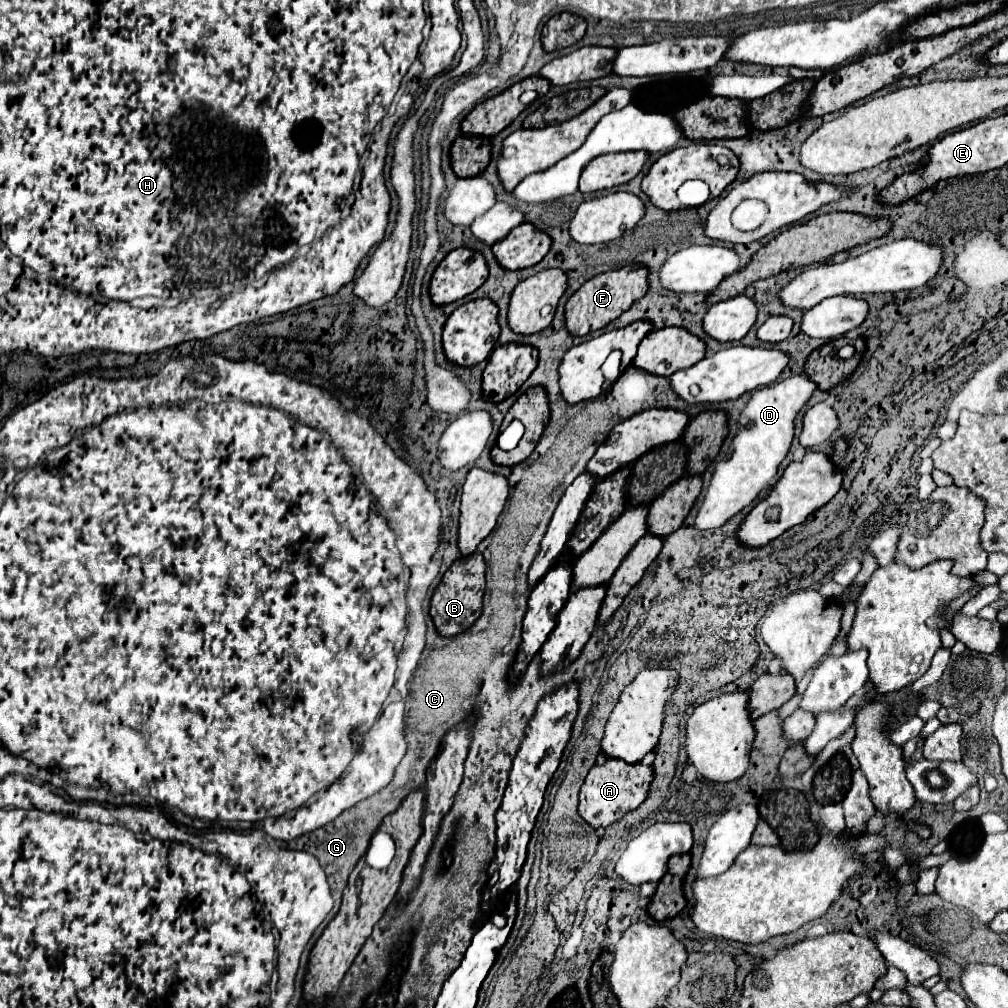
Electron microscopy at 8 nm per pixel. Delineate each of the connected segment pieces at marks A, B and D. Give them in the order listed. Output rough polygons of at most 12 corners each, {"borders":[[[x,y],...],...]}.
{"borders":[[[609,758],[589,770],[577,812],[607,828],[635,810],[653,770]],[[459,558],[431,598],[439,636],[465,632],[479,616],[485,560]],[[807,376],[755,390],[733,454],[715,464],[695,528],[711,530],[777,482]]]}

